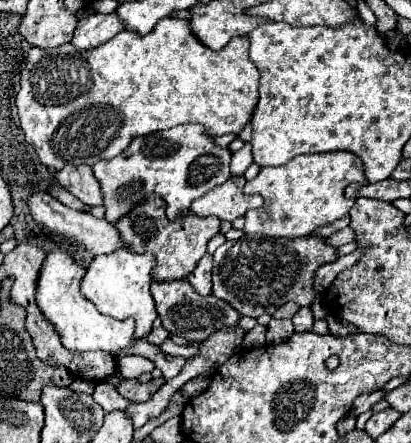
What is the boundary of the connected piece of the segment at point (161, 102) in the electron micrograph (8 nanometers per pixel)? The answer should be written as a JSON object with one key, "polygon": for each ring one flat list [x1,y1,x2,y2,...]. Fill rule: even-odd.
{"polygon":[[166,18,160,20,154,26,154,32,150,32,150,36,130,36,130,32,120,32,118,36,114,36,112,40,108,40,106,44,94,48,94,50,76,50,72,44,64,44,58,48,32,48,30,54,26,56,26,64,22,68,22,82,20,82,20,92,16,96,16,106,18,106,18,116,20,116,20,126,26,134,26,140,34,146,34,150,40,156,40,162,60,170,66,164,88,164,94,166,98,162,98,152,122,152,136,136,144,136,150,132,158,132,158,130,166,130,178,124,200,124,208,130,210,136,224,136,224,134,234,134,238,136,246,124,250,124,252,120,252,112,258,104,258,80,260,74,254,66,254,62,250,60,250,40,246,36,240,36,236,40,230,40,230,44,226,44,226,48,222,48,220,52,210,50,206,44,202,44,196,34,192,32,192,26,188,20,180,20,180,18]]}

